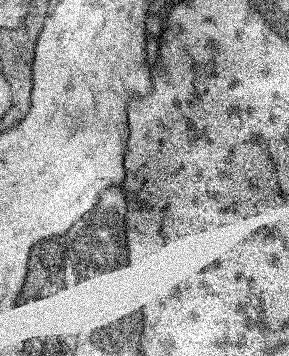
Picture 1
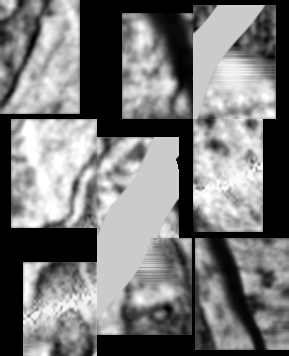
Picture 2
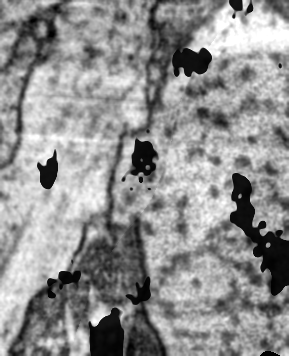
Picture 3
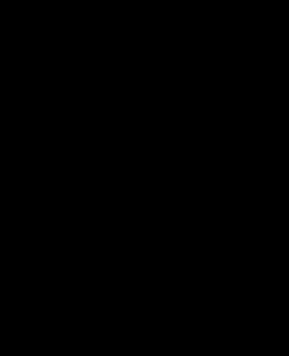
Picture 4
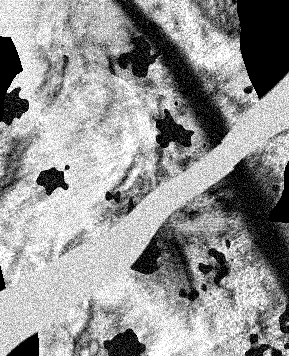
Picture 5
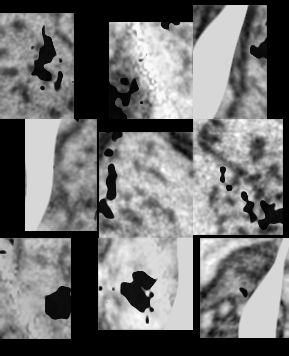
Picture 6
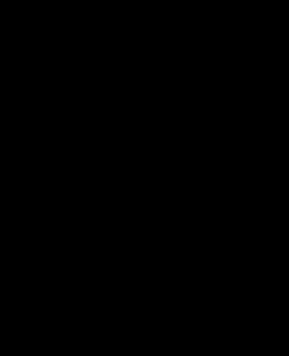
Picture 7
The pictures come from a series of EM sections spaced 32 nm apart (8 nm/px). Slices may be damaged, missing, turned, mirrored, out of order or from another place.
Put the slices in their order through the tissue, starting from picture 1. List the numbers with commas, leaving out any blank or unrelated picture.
1, 3, 5, 2, 6

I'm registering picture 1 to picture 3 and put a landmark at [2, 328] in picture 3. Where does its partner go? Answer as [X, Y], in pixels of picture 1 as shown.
[4, 275]

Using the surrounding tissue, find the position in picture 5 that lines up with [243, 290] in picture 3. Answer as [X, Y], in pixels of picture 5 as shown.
[263, 316]

